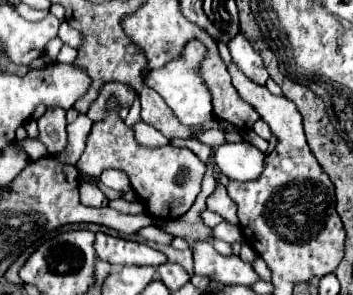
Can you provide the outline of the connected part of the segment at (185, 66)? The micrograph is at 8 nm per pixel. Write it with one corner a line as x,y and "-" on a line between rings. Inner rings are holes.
188,41
182,53
162,69
154,69
147,75
148,85
162,96
168,107
184,125
200,125
214,117
212,93
200,75
202,61
206,59
206,47
202,41

